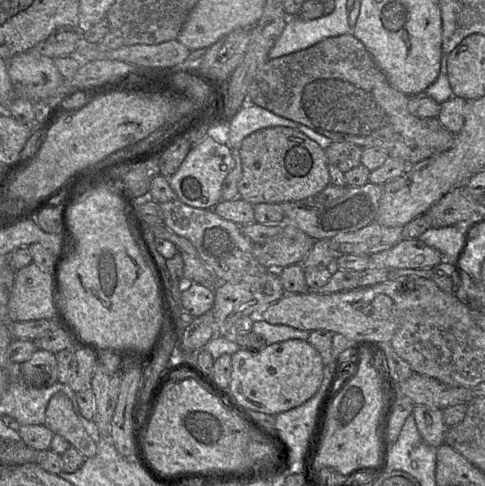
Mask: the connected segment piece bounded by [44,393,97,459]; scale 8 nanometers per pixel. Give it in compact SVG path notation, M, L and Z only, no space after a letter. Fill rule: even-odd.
M62 393L53 395L49 400L44 425L67 440L85 459L96 454L97 443L86 433L73 412L70 400Z

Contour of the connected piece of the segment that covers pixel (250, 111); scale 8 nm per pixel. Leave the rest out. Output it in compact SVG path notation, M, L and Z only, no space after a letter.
M246 104L231 117L229 128L229 148L239 149L245 137L251 133L270 127L298 128L299 123L278 116L254 104Z

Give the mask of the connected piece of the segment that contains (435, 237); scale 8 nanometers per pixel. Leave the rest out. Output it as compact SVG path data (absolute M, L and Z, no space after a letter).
M458 224L442 228L431 227L418 240L438 250L444 260L456 261L467 242L468 224Z

